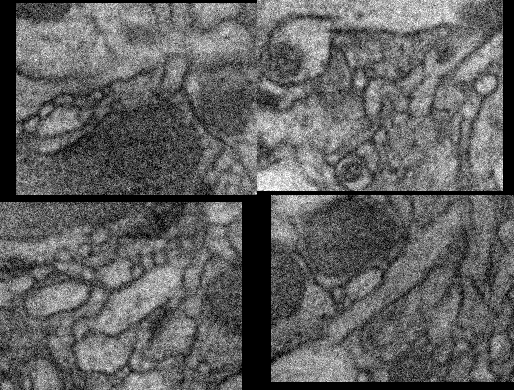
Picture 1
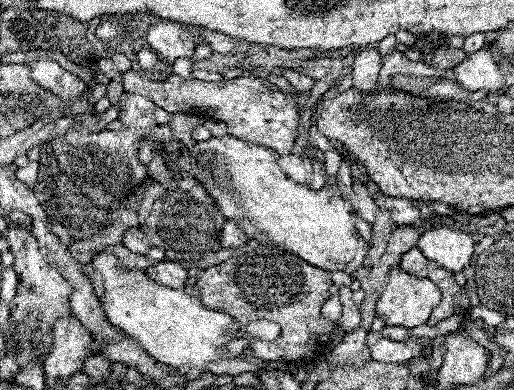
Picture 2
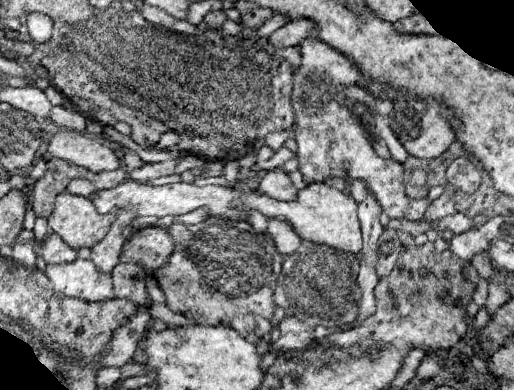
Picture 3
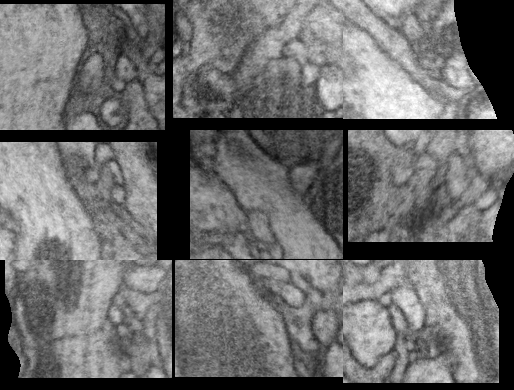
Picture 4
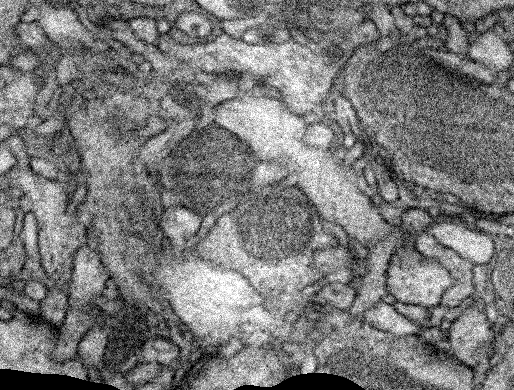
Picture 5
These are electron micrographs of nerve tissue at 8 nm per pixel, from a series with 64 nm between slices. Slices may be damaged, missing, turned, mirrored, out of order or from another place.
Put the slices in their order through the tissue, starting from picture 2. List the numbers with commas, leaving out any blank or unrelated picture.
2, 4, 5, 3, 1

